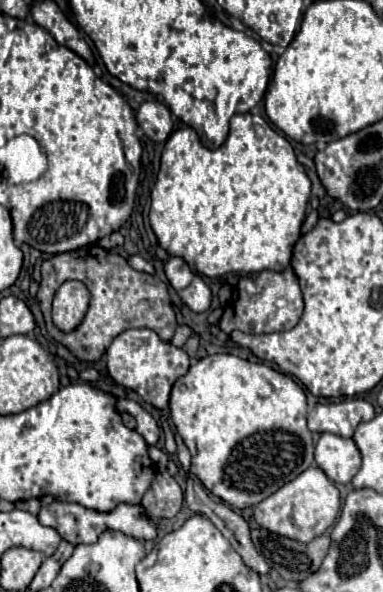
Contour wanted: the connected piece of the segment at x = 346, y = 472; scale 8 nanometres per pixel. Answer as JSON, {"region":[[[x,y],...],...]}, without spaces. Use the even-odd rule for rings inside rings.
{"region":[[[322,433],[315,446],[316,465],[334,483],[350,483],[360,469],[360,451],[352,439]]]}

